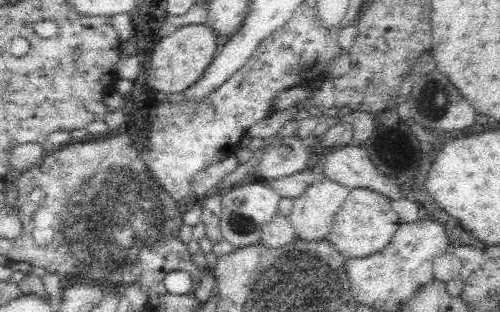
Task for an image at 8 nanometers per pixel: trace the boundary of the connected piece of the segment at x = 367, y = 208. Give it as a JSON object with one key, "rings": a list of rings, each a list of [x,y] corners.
{"rings":[[[355,188],[350,190],[343,205],[338,209],[326,238],[346,260],[367,257],[381,251],[393,239],[399,227],[397,217],[397,213],[393,211],[392,201],[388,197],[372,189]]]}

